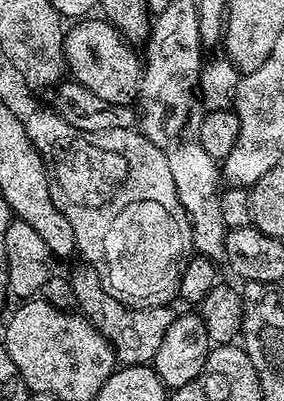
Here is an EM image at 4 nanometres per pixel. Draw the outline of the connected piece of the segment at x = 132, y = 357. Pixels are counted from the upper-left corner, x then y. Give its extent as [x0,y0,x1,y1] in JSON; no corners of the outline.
[68,264,174,366]

